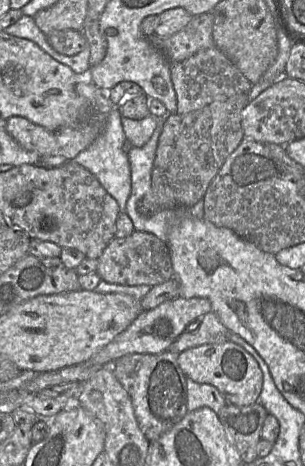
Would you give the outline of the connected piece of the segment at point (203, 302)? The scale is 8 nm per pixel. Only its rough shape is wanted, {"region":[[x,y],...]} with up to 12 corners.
{"region":[[205,298],[143,311],[81,364],[109,367],[128,354],[166,352],[211,311]]}

